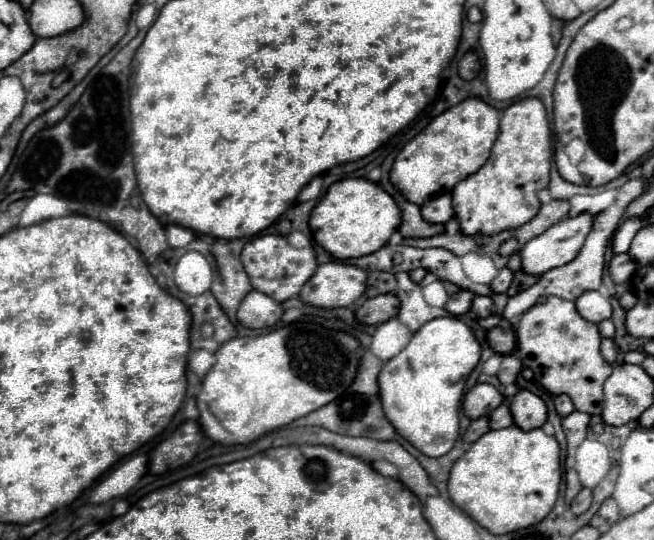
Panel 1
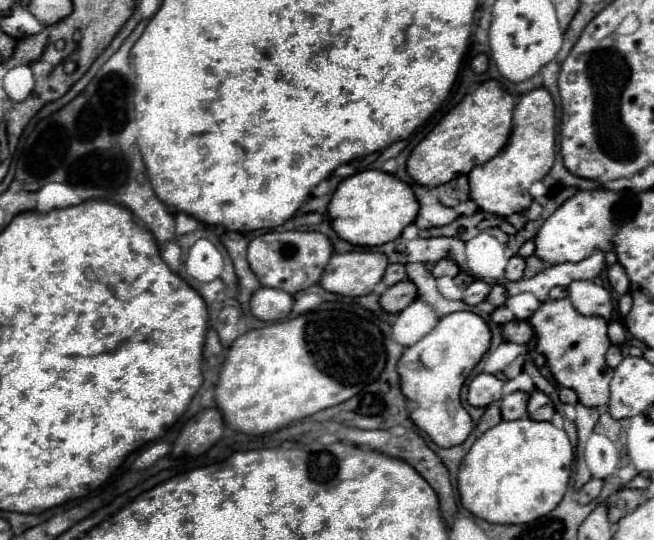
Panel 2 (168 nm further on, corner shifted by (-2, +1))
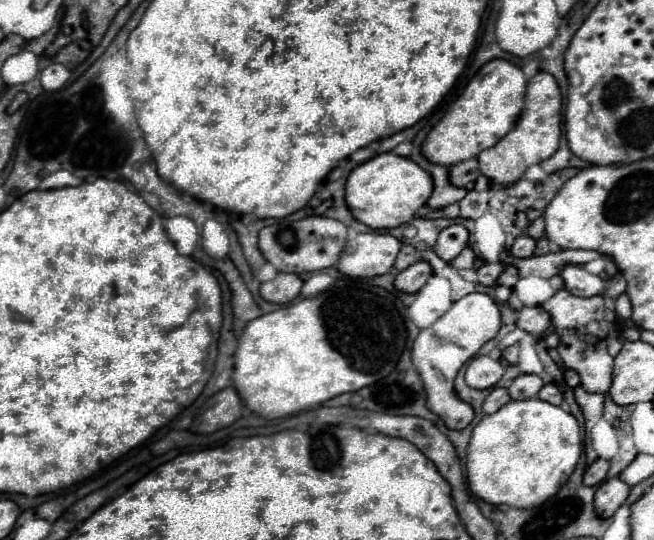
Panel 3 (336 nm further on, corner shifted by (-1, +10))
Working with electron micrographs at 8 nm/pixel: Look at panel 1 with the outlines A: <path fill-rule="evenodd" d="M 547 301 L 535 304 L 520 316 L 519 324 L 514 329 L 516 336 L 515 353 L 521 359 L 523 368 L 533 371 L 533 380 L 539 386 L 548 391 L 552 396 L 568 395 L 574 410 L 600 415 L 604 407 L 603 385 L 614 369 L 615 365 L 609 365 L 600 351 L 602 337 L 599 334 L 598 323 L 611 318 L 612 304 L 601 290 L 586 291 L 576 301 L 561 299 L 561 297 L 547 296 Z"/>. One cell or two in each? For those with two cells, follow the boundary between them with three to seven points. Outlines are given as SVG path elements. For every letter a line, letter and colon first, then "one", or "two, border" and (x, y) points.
A: two, border (574, 302), (576, 310), (585, 319), (596, 324)

